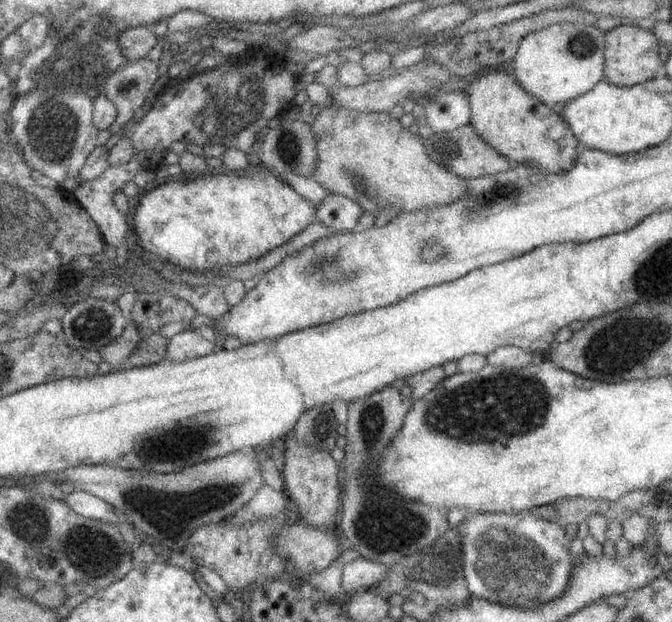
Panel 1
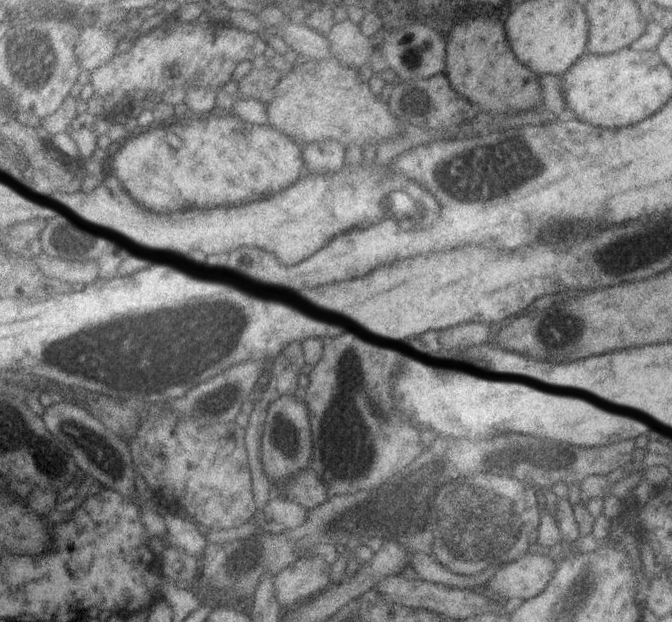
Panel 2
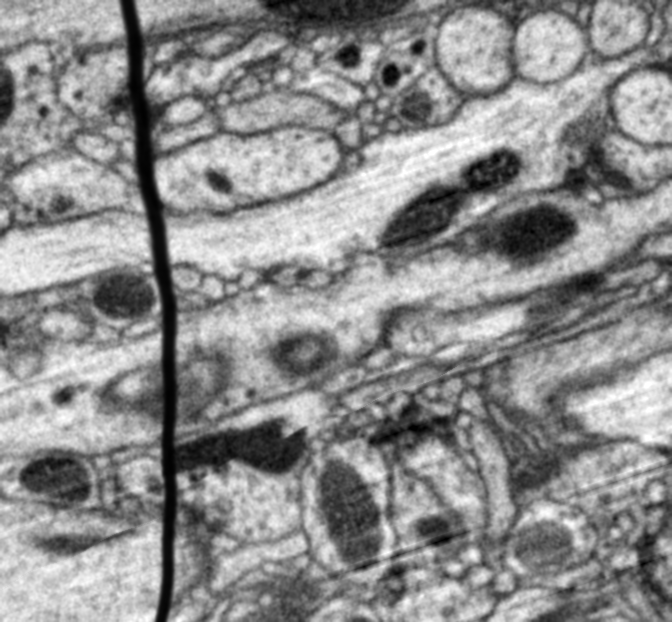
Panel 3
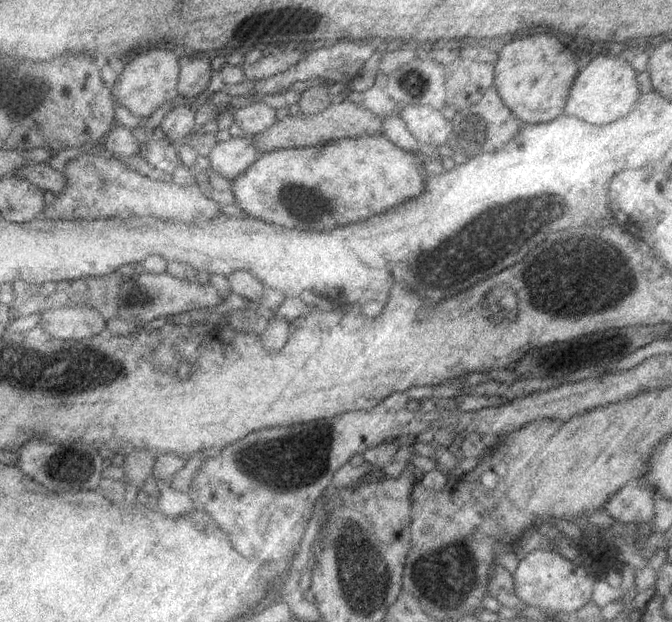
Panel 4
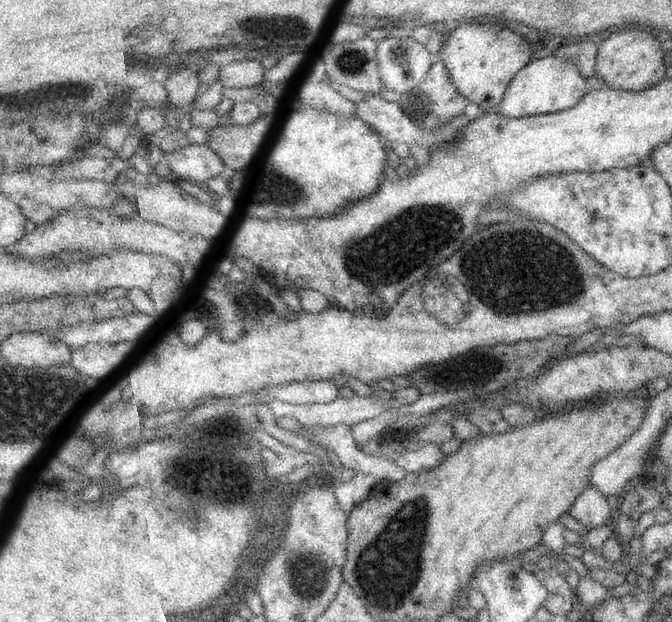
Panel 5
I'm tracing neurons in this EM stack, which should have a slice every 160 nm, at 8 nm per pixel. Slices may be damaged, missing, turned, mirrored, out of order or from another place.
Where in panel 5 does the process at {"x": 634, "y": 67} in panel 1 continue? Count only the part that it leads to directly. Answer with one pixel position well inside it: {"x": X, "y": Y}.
{"x": 632, "y": 60}

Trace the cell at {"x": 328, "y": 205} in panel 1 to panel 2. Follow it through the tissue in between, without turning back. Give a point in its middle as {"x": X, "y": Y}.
{"x": 322, "y": 158}

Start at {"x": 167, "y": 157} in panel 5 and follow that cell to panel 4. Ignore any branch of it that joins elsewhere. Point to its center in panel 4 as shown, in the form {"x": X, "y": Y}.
{"x": 232, "y": 157}

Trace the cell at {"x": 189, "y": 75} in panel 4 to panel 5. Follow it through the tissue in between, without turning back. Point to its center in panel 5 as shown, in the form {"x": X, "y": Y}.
{"x": 185, "y": 87}

